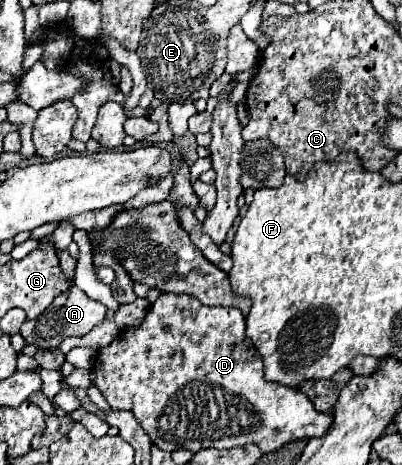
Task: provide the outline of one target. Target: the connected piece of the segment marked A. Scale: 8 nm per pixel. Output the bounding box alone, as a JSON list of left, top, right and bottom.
[20,283,108,349]

